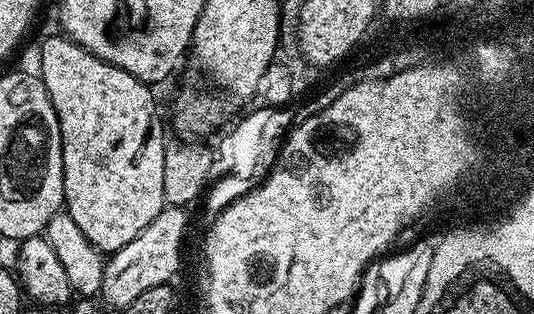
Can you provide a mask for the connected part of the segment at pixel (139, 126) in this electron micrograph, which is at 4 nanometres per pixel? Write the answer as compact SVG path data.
M66 34L51 36L39 48L39 69L38 75L41 77L45 90L53 102L53 110L59 119L59 129L61 130L61 142L63 143L63 198L65 201L65 210L77 222L77 227L81 229L81 234L93 242L93 246L98 248L104 254L115 253L127 243L137 238L139 234L151 222L157 214L161 214L165 207L162 186L164 185L164 165L167 145L165 137L163 138L163 124L159 121L161 112L155 108L153 94L148 85L142 80L133 78L125 70L97 58L89 50L85 50L77 42L73 42Z

